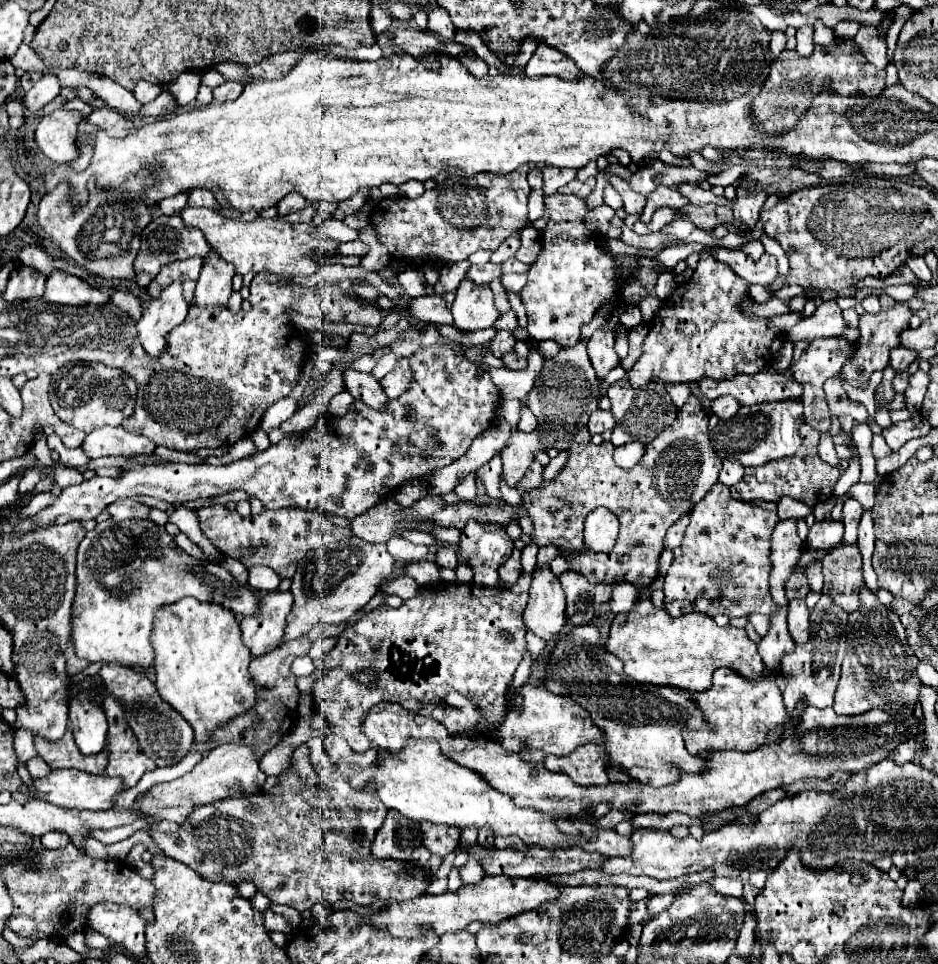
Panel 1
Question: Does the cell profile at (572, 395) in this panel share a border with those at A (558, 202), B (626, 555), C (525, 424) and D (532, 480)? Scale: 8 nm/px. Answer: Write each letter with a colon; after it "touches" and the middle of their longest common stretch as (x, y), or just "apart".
A: touches (589, 322)
B: touches (574, 435)
C: touches (535, 417)
D: touches (524, 473)

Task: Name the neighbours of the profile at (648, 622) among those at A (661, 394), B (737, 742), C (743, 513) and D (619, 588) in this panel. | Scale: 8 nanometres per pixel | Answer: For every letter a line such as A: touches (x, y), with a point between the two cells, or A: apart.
A: apart
B: touches (730, 670)
C: touches (686, 613)
D: touches (633, 604)

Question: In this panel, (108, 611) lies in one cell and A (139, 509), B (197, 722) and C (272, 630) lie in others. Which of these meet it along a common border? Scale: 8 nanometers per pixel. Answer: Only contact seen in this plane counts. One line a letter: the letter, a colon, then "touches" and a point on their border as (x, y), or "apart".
A: touches (128, 519)
B: touches (176, 601)
C: touches (254, 613)

